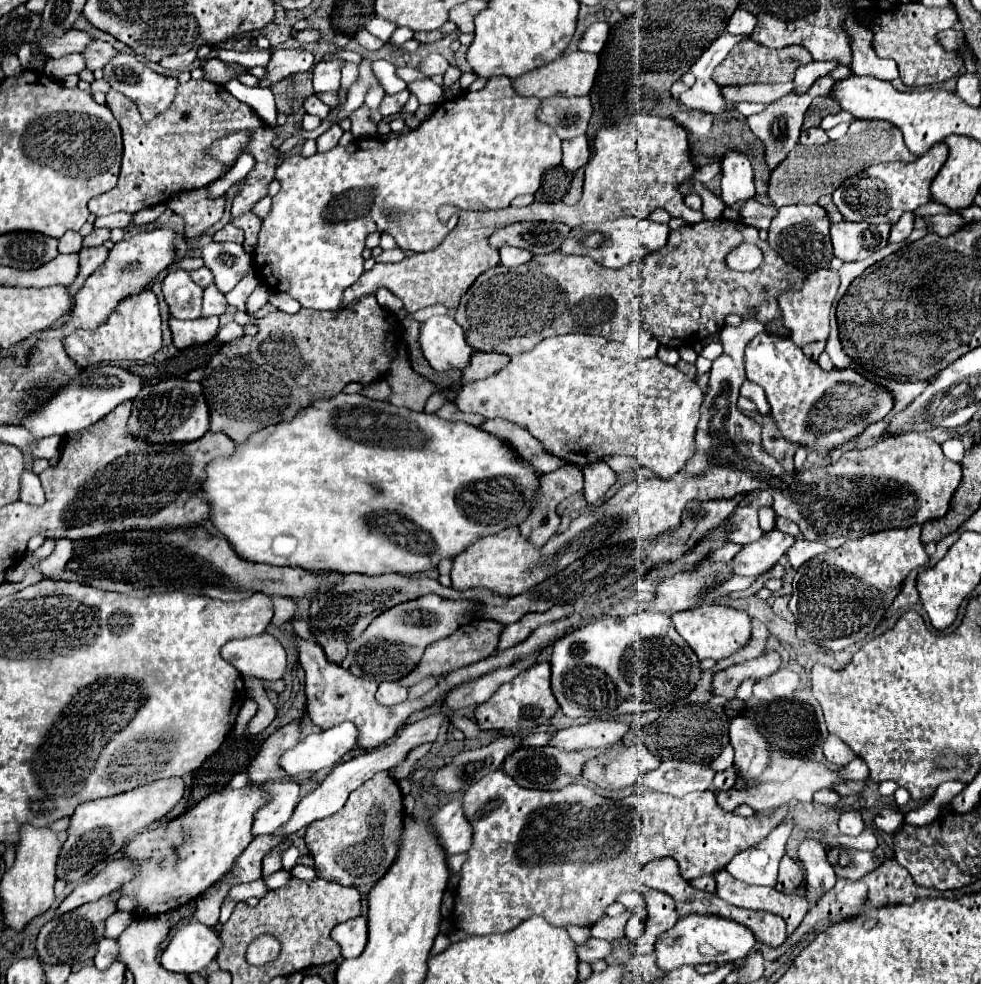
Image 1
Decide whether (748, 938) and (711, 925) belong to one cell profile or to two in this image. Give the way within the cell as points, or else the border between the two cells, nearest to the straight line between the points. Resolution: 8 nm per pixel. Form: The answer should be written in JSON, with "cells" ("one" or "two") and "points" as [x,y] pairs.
{"cells":"one","points":[[713,938]]}

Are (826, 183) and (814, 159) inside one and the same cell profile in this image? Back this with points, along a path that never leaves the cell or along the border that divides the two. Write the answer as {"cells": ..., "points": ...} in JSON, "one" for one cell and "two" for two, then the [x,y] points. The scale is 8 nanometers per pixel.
{"cells":"one","points":[[821,171]]}

